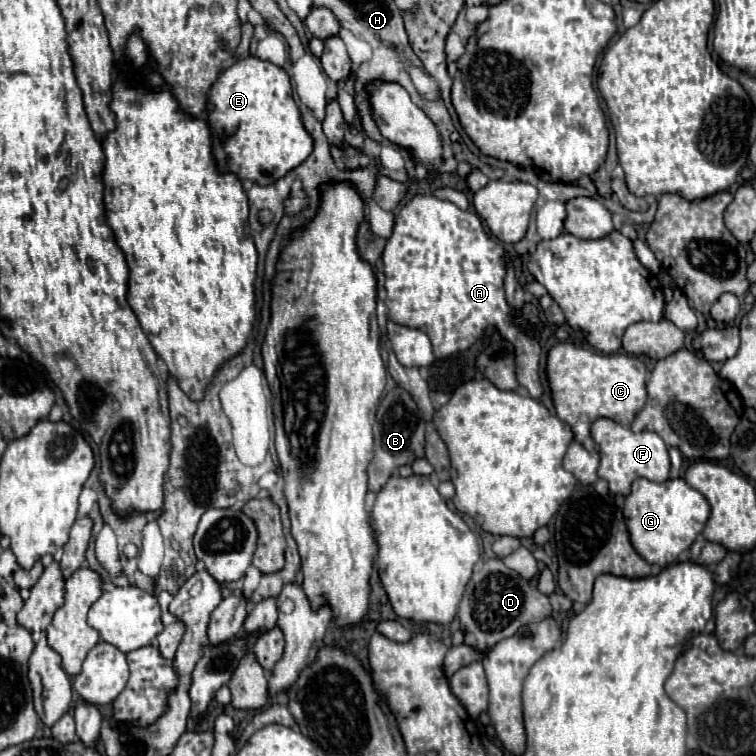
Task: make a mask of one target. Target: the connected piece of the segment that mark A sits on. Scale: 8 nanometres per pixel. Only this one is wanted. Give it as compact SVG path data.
M417 194L407 202L395 220L391 238L383 250L383 274L385 274L385 304L389 308L389 320L423 330L433 344L437 358L447 358L455 352L471 348L487 326L495 326L505 340L515 346L517 378L531 398L541 400L543 386L539 380L539 354L541 348L533 336L525 336L521 328L509 324L509 306L505 304L503 280L507 274L509 254L499 240L493 240L483 230L483 222L475 212L463 212L449 200L439 200L433 194Z

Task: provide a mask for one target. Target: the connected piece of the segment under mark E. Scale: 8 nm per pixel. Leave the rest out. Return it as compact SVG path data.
M255 56L243 58L229 66L221 76L215 80L211 92L209 92L209 104L213 104L213 110L207 110L209 120L215 120L223 128L223 146L225 146L225 158L219 162L221 172L231 172L239 180L251 180L255 184L273 184L281 176L285 176L289 170L297 168L313 150L313 138L303 128L299 108L293 102L291 96L291 82L283 68L259 60Z

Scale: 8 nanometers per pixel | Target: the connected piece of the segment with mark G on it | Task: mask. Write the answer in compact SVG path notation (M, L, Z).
M637 478L633 482L631 494L625 500L623 516L629 530L633 548L649 564L659 564L663 568L675 564L679 556L693 544L697 534L705 528L709 518L709 504L701 492L691 488L683 478L651 482Z

